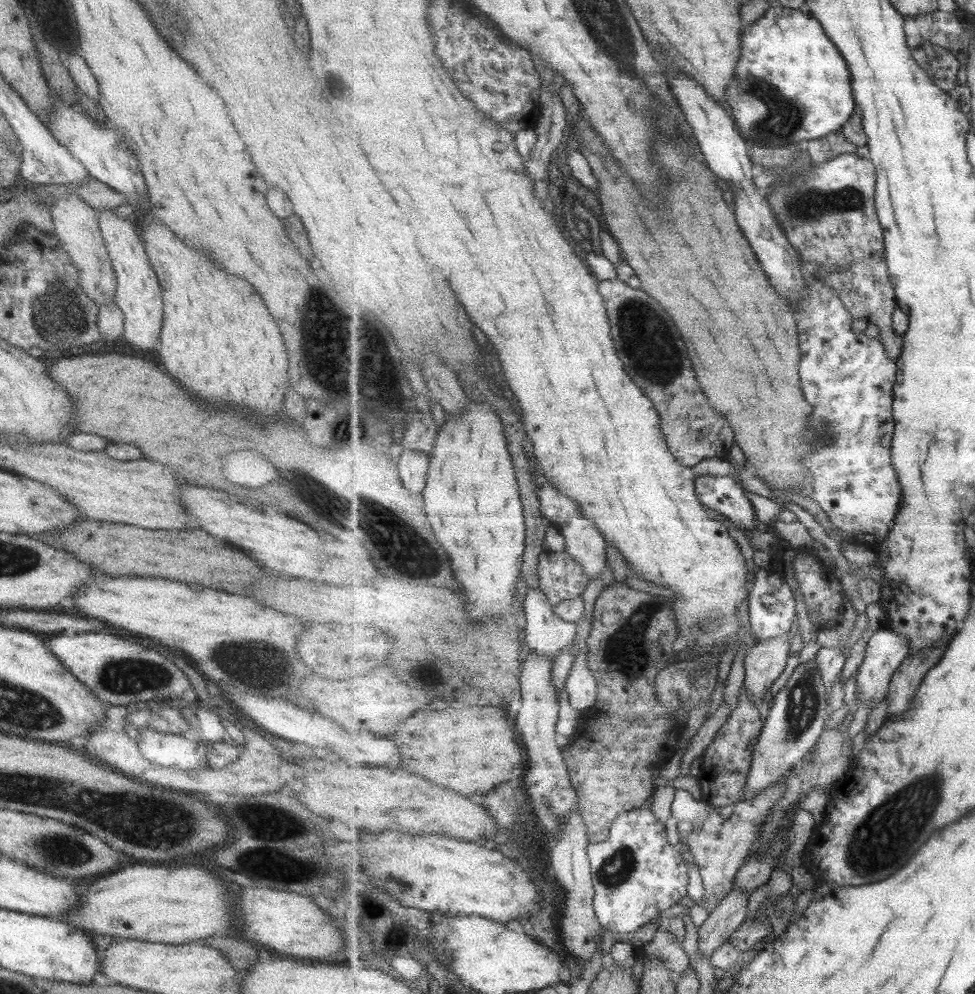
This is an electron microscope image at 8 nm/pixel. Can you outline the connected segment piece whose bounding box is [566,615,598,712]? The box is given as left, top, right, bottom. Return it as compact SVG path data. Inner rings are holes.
M591 615L589 619L578 622L579 653L566 682L568 700L571 706L580 712L594 711L597 700L597 681L589 667L587 667L587 639L591 634L593 621L594 617Z

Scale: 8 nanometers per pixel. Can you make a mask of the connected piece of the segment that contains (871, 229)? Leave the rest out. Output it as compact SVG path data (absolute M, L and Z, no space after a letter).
M840 154L829 162L813 163L806 176L767 193L782 229L800 252L809 277L819 267L836 271L853 261L885 255L884 227L876 209L877 182L876 164L871 159Z

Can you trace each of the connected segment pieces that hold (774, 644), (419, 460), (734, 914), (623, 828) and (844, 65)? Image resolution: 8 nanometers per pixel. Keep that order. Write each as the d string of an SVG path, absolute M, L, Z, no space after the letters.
M787 635L763 639L748 650L745 658L744 688L752 694L756 706L765 702L767 692L773 688L777 678L785 672L791 652L789 641Z
M404 450L398 461L398 471L404 487L410 494L422 494L428 482L430 460L421 451Z
M733 890L723 900L719 908L712 910L698 929L698 952L709 959L712 954L725 945L750 916L748 904L750 894Z
M651 807L635 808L630 812L622 814L620 818L616 820L616 823L612 825L612 831L607 840L600 843L590 843L588 846L588 855L592 866L592 880L595 888L594 909L596 910L598 919L601 921L603 929L607 932L613 934L639 932L641 927L647 924L647 922L653 921L661 910L667 910L667 908L677 905L684 896L687 897L687 886L689 886L689 868L687 868L687 862L681 853L679 853L677 846L673 846L667 842L667 830L665 830L665 825L661 824L661 821L654 815Z
M775 6L763 18L743 28L741 52L736 78L730 84L726 104L731 108L745 140L772 144L773 147L787 147L789 143L798 144L801 140L815 141L841 131L858 110L852 70L839 48L829 39L821 21L810 12Z

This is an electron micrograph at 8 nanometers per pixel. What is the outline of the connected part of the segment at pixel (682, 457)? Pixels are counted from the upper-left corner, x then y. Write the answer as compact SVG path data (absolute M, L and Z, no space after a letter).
M619 279L600 281L598 287L608 308L617 354L625 372L656 406L669 452L688 467L706 459L727 459L736 440L734 430L703 393L677 321L641 287L631 288Z

